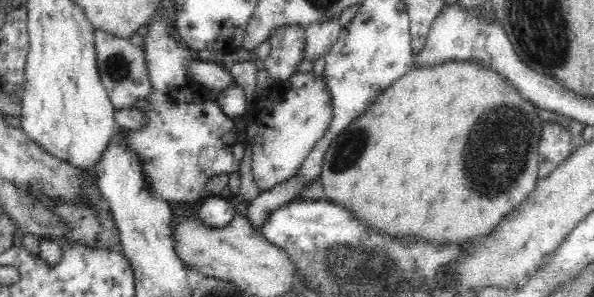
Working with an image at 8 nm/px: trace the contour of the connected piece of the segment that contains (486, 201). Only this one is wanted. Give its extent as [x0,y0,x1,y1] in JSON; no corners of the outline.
[318,61,543,245]

